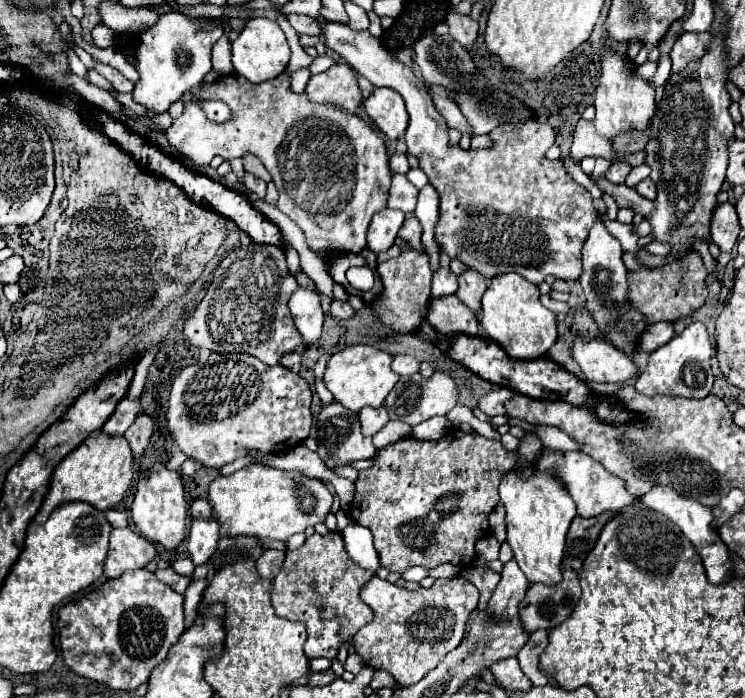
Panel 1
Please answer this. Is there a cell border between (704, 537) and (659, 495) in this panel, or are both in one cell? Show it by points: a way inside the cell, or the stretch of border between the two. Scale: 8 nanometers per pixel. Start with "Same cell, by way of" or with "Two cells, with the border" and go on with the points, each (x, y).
Same cell, by way of (693, 528)

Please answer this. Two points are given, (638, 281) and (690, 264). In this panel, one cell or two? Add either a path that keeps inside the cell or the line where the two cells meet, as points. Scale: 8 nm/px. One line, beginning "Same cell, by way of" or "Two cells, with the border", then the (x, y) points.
Same cell, by way of (666, 282)

